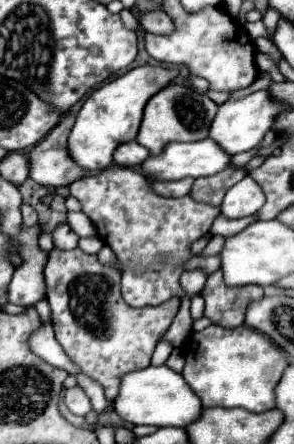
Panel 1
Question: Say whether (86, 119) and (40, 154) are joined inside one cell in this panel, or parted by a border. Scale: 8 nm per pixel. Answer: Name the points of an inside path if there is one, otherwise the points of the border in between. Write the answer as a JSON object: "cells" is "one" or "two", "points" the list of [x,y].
{"cells":"two","points":[[76,115],[75,124],[70,130],[66,142],[66,148],[74,164],[77,164],[78,168],[84,169],[89,173]]}

